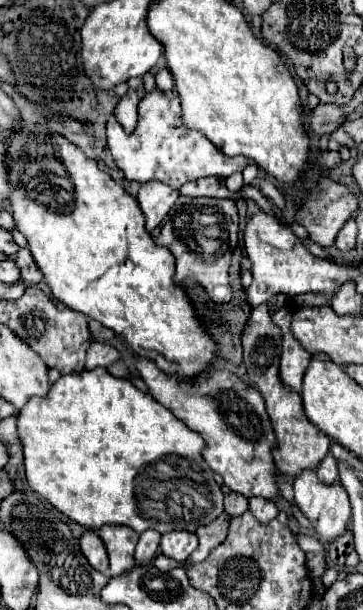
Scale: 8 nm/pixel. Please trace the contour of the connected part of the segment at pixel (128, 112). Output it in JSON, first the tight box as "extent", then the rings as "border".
{"extent":[116,89,142,135],"border":[[[130,89],[122,99],[120,103],[116,105],[116,119],[118,123],[124,127],[124,131],[130,135],[134,133],[134,127],[138,123],[138,101],[142,99],[142,93],[136,91],[136,89]]]}

